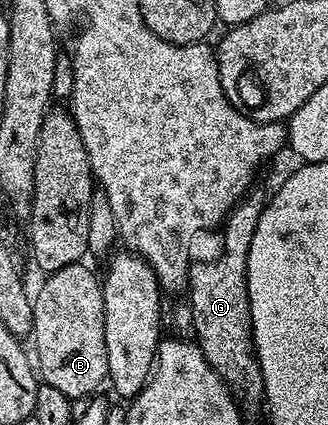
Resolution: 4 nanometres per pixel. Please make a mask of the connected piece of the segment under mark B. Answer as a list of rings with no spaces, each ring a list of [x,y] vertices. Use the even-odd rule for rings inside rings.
[[[77,262],[62,267],[50,273],[34,293],[32,304],[34,306],[34,326],[32,328],[32,339],[35,340],[35,358],[37,368],[46,384],[56,387],[61,394],[75,399],[94,395],[100,388],[102,382],[108,377],[108,354],[105,349],[104,334],[104,298],[102,283],[98,273],[96,274],[86,263]]]

